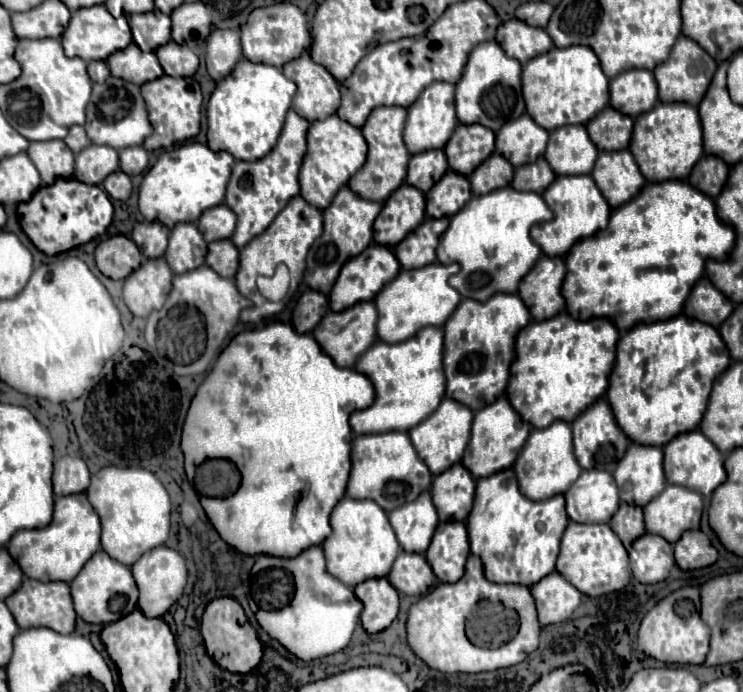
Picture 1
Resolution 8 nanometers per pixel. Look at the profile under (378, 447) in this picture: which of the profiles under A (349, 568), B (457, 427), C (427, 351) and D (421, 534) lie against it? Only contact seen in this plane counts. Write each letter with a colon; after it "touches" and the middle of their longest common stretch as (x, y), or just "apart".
A: touches (368, 499)
B: touches (418, 456)
C: touches (381, 432)
D: touches (408, 502)

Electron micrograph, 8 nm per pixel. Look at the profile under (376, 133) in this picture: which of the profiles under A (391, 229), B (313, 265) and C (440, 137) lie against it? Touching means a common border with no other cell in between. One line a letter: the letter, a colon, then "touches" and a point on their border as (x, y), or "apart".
A: touches (392, 192)
B: touches (361, 196)
C: touches (403, 131)

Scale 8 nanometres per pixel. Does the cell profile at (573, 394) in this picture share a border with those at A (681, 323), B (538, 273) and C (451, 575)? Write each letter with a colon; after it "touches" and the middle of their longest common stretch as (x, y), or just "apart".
A: touches (613, 365)
B: touches (548, 318)
C: apart

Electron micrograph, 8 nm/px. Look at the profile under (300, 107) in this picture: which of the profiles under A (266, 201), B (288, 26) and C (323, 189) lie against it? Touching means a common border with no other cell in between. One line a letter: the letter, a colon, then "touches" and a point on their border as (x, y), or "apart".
A: touches (300, 115)
B: touches (294, 58)
C: touches (324, 118)

